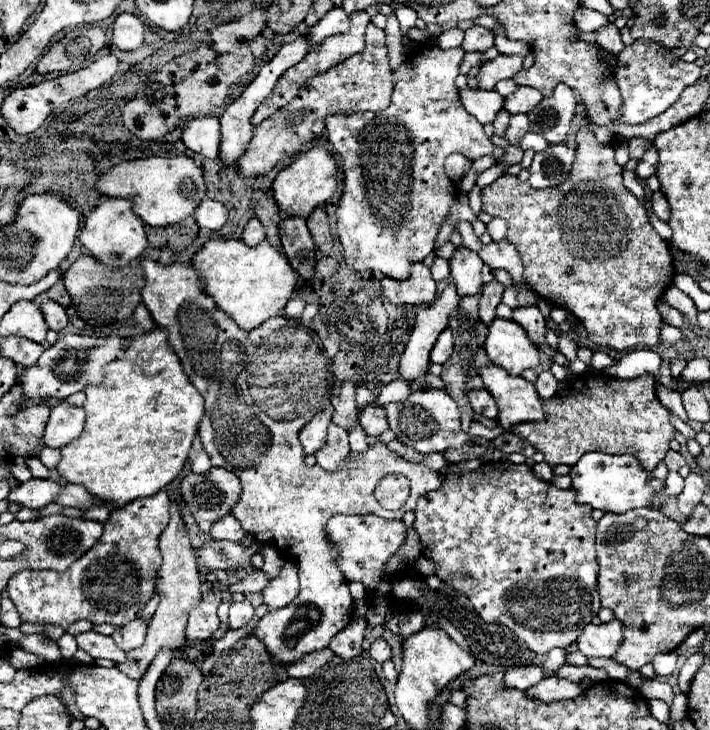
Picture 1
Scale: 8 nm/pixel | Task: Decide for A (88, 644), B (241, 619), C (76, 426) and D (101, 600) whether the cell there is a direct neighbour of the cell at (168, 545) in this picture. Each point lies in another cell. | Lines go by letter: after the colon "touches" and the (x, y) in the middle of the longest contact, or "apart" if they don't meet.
A: touches (123, 661)
B: apart
C: apart
D: touches (159, 547)

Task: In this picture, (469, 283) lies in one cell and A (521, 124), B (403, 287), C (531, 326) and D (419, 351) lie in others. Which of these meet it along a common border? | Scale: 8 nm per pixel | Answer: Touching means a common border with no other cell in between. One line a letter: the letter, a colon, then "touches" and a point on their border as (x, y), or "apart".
A: apart
B: apart
C: apart
D: touches (455, 287)

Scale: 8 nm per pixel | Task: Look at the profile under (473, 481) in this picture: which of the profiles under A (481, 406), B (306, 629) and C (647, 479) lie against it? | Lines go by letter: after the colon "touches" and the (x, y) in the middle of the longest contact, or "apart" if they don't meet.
A: apart
B: touches (418, 499)
C: touches (577, 500)

